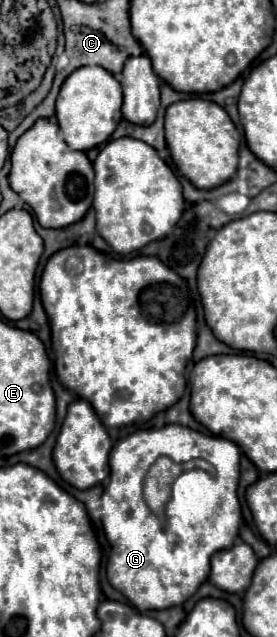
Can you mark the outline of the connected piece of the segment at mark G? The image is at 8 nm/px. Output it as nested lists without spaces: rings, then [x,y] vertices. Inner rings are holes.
[[[171,423],[161,429],[141,429],[120,439],[111,449],[109,463],[111,481],[101,495],[101,519],[97,515],[90,516],[94,527],[105,531],[105,537],[113,547],[107,561],[109,583],[139,611],[169,609],[185,603],[207,579],[211,555],[219,549],[229,549],[237,537],[241,521],[241,505],[239,499],[235,501],[235,471],[239,483],[239,447],[233,441]],[[161,455],[171,457],[175,463],[205,459],[215,465],[217,485],[221,485],[219,501],[199,503],[193,519],[165,521],[163,529],[159,529],[159,517],[155,517],[143,497],[143,479]]]

